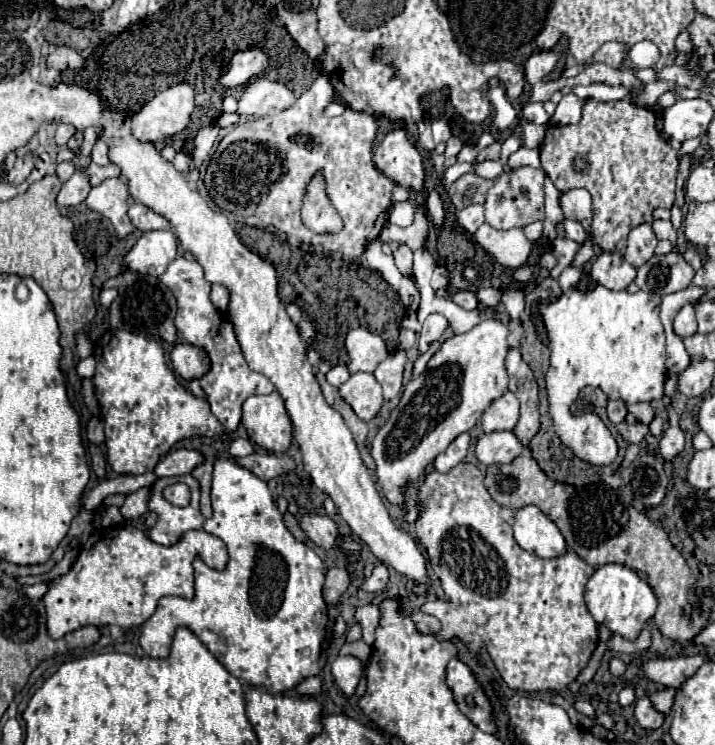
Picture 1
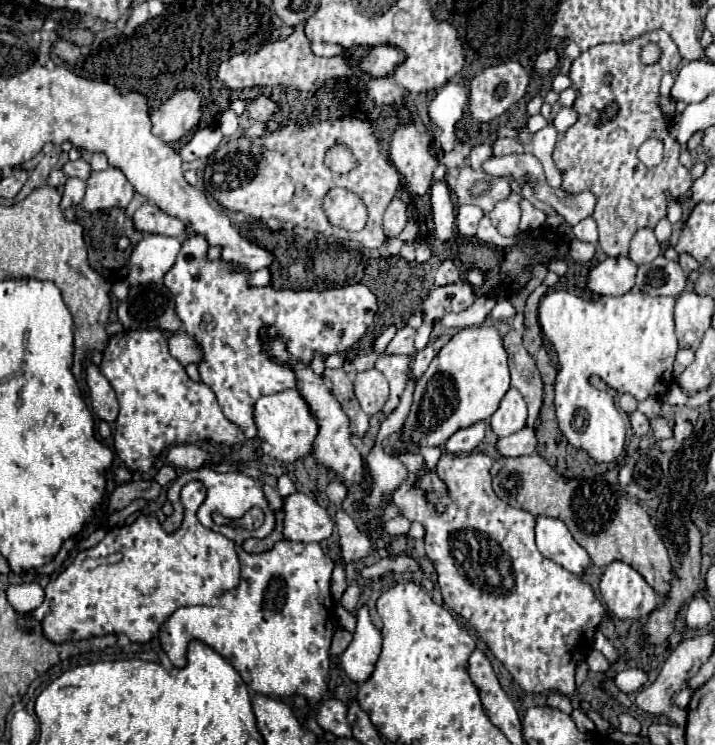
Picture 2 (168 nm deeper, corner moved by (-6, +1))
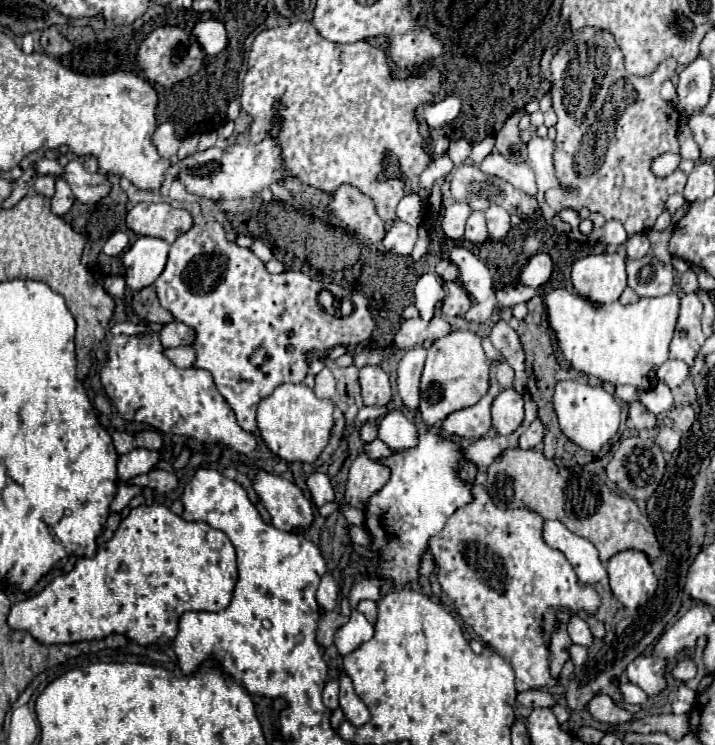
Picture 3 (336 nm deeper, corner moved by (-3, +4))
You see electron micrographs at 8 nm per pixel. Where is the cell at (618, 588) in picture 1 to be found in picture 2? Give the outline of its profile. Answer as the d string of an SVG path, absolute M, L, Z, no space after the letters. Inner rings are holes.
M621 561L605 567L599 591L609 611L623 621L647 617L657 607L657 593L633 567Z

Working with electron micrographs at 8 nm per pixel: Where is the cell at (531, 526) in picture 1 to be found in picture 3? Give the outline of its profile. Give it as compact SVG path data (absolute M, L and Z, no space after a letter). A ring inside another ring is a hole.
M544 522L544 540L548 546L560 550L568 558L582 584L598 584L608 576L604 564L598 560L596 546L590 540L570 532L562 522Z

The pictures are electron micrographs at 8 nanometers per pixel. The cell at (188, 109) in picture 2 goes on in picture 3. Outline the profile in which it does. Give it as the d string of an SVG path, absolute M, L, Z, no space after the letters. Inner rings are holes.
M164 122L156 128L156 132L152 134L152 144L156 146L158 154L162 158L172 158L176 156L176 150L180 148L180 140L174 134L174 124L172 122Z

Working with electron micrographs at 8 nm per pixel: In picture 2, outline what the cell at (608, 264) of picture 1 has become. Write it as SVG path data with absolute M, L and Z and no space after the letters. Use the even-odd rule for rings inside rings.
M607 257L591 269L587 287L599 295L623 295L635 285L637 265L629 257Z

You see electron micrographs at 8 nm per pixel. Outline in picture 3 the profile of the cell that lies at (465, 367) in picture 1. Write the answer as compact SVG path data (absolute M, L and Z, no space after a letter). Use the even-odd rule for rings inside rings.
M456 330L440 340L434 340L428 348L420 380L420 416L428 426L444 420L448 412L476 404L484 396L484 392L488 392L490 362L480 342L480 336L468 330Z

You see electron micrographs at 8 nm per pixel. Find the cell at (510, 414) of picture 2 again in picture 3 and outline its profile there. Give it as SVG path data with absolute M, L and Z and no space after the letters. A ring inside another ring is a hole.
M502 390L492 404L492 426L498 434L512 434L524 420L524 400L514 390Z

